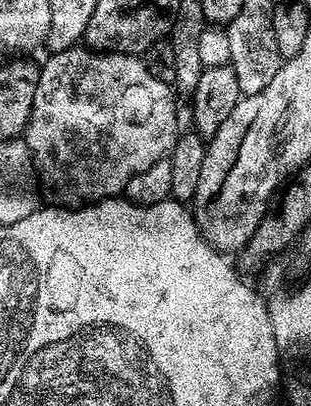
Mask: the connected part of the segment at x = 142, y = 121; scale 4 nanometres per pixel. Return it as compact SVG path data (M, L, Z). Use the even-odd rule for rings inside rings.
M89 46L70 47L67 51L58 49L53 52L54 55L46 64L41 64L38 72L38 84L36 85L36 97L32 101L32 113L30 120L26 122L24 138L26 147L30 151L30 157L34 160L34 169L41 186L46 187L54 194L53 202L67 209L73 209L83 205L93 205L101 203L103 199L112 199L121 196L126 187L140 173L152 169L156 161L167 158L176 145L180 128L178 129L178 111L174 108L175 92L171 84L160 81L152 77L152 73L146 68L145 62L141 58L133 55L120 55L117 53L103 53L98 49L91 49Z

